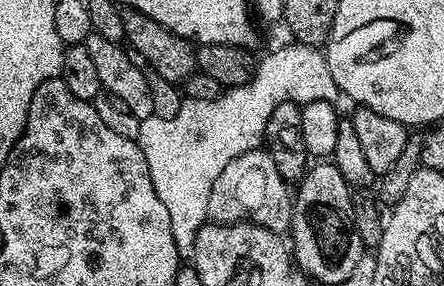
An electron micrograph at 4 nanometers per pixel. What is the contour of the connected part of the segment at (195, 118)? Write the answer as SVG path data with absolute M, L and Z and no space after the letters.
M287 44L273 53L266 54L261 61L259 58L252 78L246 84L225 88L218 97L181 100L180 110L178 115L174 115L174 119L158 119L151 116L143 118L140 122L138 144L142 155L146 155L146 167L150 167L154 191L158 191L158 199L162 199L166 212L170 214L170 231L174 235L174 244L181 258L191 258L196 250L196 236L208 217L208 200L214 187L214 179L222 175L230 159L257 148L264 141L266 123L274 107L278 107L278 103L294 101L301 106L311 101L336 103L341 100L342 94L338 83L334 83L334 75L330 75L327 56L314 45Z

